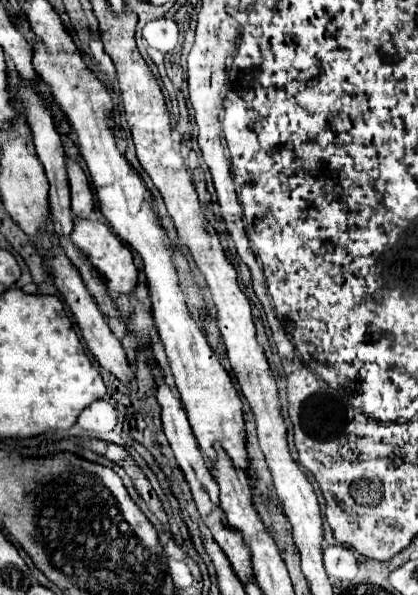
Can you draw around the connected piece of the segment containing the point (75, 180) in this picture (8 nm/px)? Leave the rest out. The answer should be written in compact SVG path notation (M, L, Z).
M65 159L67 163L67 175L71 185L71 211L75 217L89 217L93 211L93 189L85 175L85 171L79 167L77 161Z

